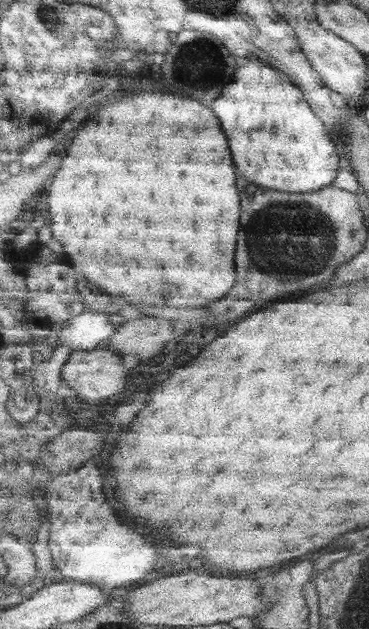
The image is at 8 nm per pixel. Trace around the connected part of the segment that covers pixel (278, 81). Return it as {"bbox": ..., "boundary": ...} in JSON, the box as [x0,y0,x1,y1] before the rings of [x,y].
{"bbox":[212,58,342,193],"boundary":[[[246,58],[236,69],[236,81],[212,104],[226,134],[240,172],[246,180],[267,189],[310,193],[333,185],[342,170],[342,156],[332,133],[306,100],[290,75],[259,60]]]}

